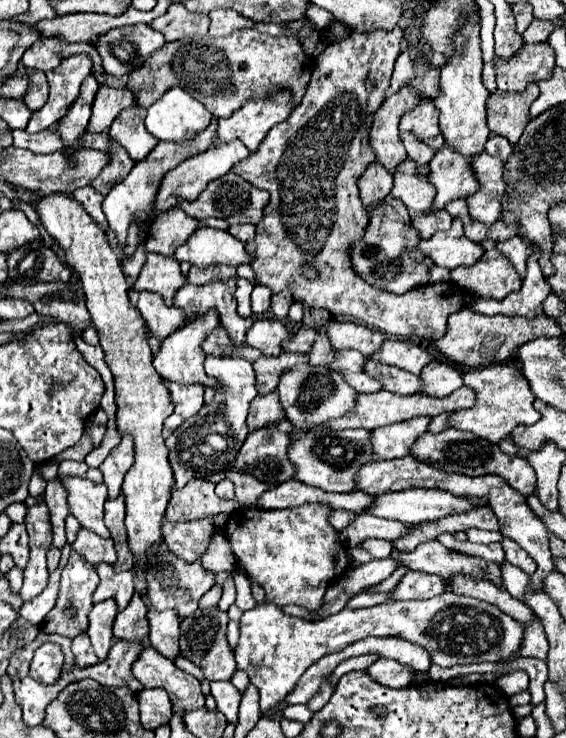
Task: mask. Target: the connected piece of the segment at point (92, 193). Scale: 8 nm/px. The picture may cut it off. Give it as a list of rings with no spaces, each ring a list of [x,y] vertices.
[[[83,186],[83,188],[79,188],[79,190],[73,192],[73,198],[79,200],[79,204],[83,204],[85,212],[87,212],[89,216],[93,216],[93,220],[95,220],[97,224],[103,226],[103,224],[107,222],[103,210],[101,210],[101,202],[103,202],[104,197],[101,196],[97,190],[93,190],[91,186]]]

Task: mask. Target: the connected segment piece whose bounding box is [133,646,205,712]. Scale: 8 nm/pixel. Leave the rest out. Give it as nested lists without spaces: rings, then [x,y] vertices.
[[[147,646],[143,650],[135,662],[133,672],[145,688],[165,688],[171,704],[181,712],[205,706],[201,682],[195,676],[175,668],[173,660],[159,654],[153,646]]]

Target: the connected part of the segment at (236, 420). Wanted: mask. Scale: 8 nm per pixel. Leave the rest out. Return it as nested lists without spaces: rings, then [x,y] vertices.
[[[207,356],[205,372],[207,372],[207,376],[219,380],[219,390],[215,394],[215,400],[211,404],[205,404],[199,410],[199,414],[193,418],[203,420],[203,416],[211,416],[211,412],[215,412],[215,416],[223,416],[223,420],[227,420],[227,424],[231,424],[231,428],[235,428],[235,432],[247,432],[245,420],[247,420],[249,404],[257,396],[255,372],[253,372],[251,362],[247,362],[243,358],[229,358],[229,356]]]

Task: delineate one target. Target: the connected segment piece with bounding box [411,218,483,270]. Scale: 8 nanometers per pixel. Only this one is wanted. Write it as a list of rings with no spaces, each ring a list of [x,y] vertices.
[[[453,218],[453,226],[447,232],[437,232],[429,240],[421,240],[413,250],[411,258],[421,262],[425,258],[433,260],[433,264],[441,268],[457,268],[457,266],[471,266],[483,256],[483,248],[465,238],[463,224],[459,218]]]

